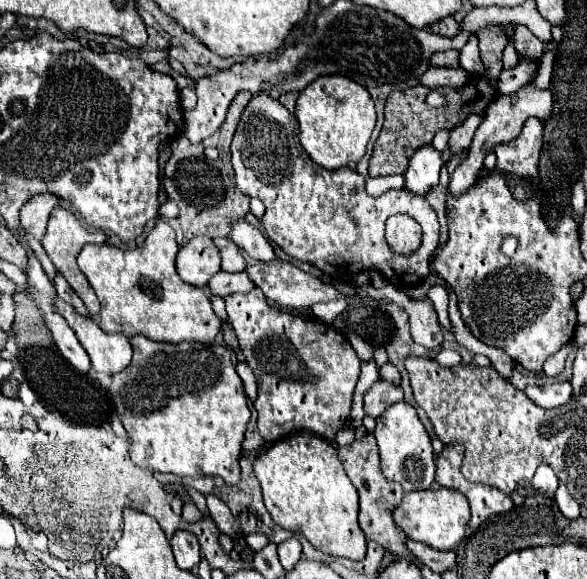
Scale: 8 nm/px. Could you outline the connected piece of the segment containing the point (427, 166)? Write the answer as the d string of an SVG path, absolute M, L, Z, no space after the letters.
M429 144L429 148L419 148L413 154L413 160L409 162L409 168L405 172L405 190L413 192L415 196L425 196L431 188L439 184L439 172L441 172L443 160L441 154Z

